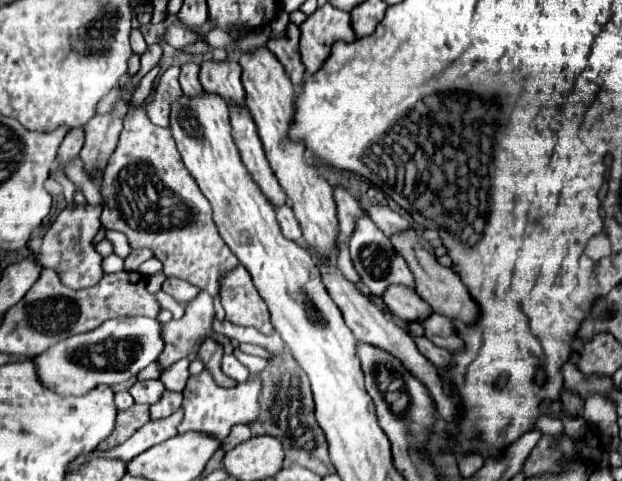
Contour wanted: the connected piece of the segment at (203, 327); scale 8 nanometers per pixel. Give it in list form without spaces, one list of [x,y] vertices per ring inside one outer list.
[[[199,292],[199,296],[185,306],[185,316],[181,320],[161,324],[161,338],[165,342],[165,348],[157,358],[161,372],[181,358],[191,358],[199,352],[201,340],[211,334],[213,318],[213,298],[207,292]]]

